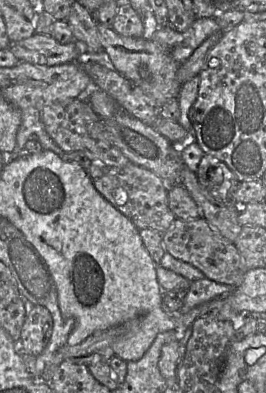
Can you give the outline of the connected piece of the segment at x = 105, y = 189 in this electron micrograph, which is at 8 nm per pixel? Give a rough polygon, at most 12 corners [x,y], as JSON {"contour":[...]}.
{"contour":[[132,162],[105,168],[95,189],[138,229],[176,219],[169,186]]}

